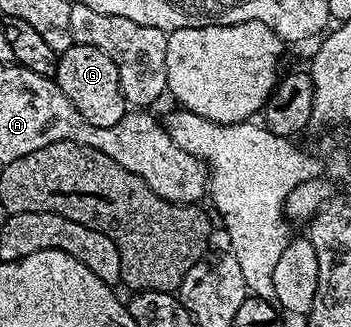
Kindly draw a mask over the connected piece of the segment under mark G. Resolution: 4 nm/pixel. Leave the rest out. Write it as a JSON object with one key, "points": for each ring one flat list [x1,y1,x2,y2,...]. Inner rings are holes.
{"points":[[74,44,59,55,55,81,63,96,79,108,79,116,83,116,87,124,95,128,111,128,111,124,119,124,119,120,123,120,127,103,119,84,119,68,107,52,99,52,99,48,94,46]]}

